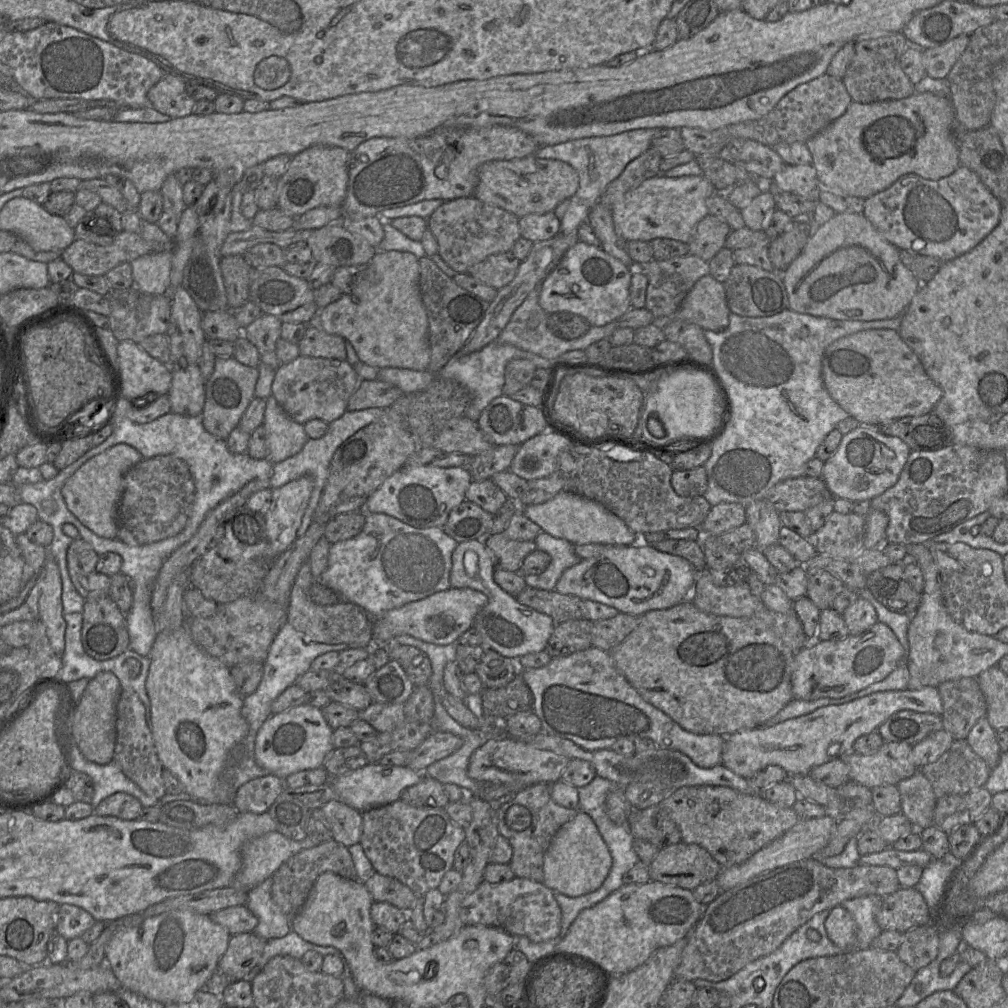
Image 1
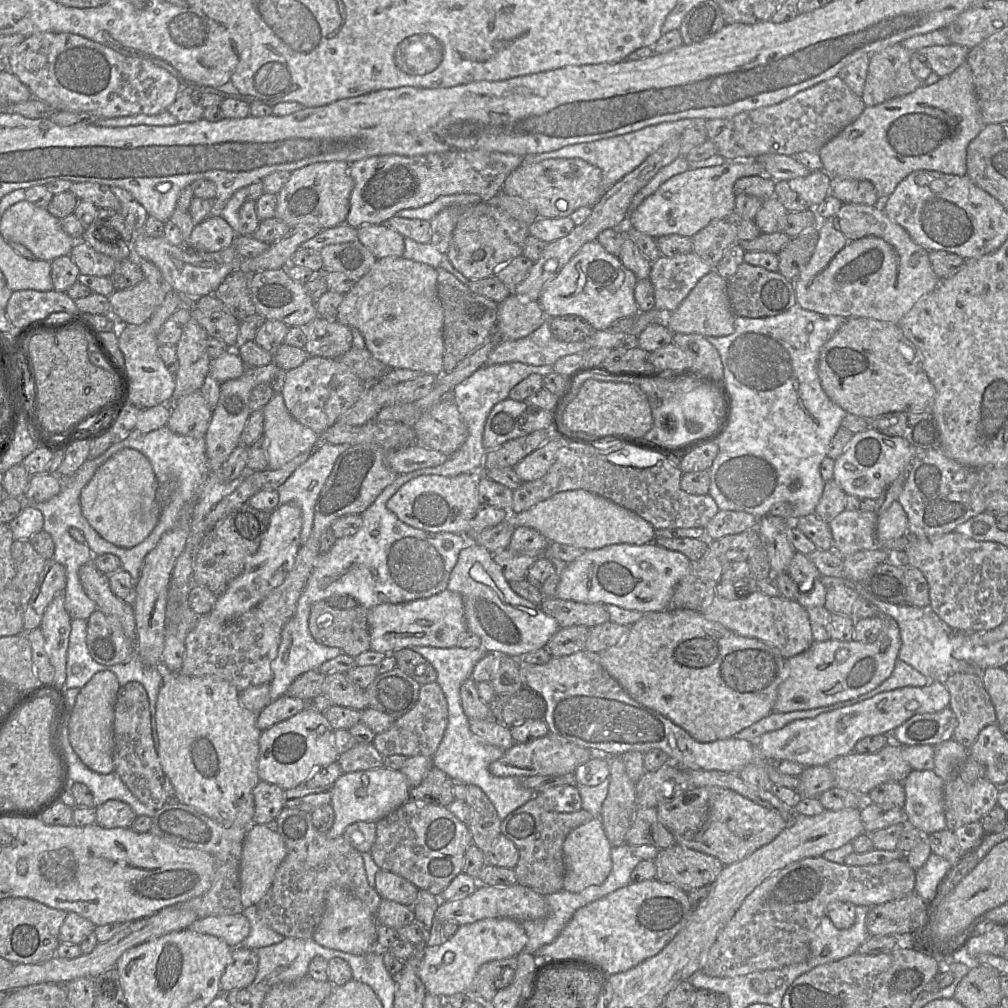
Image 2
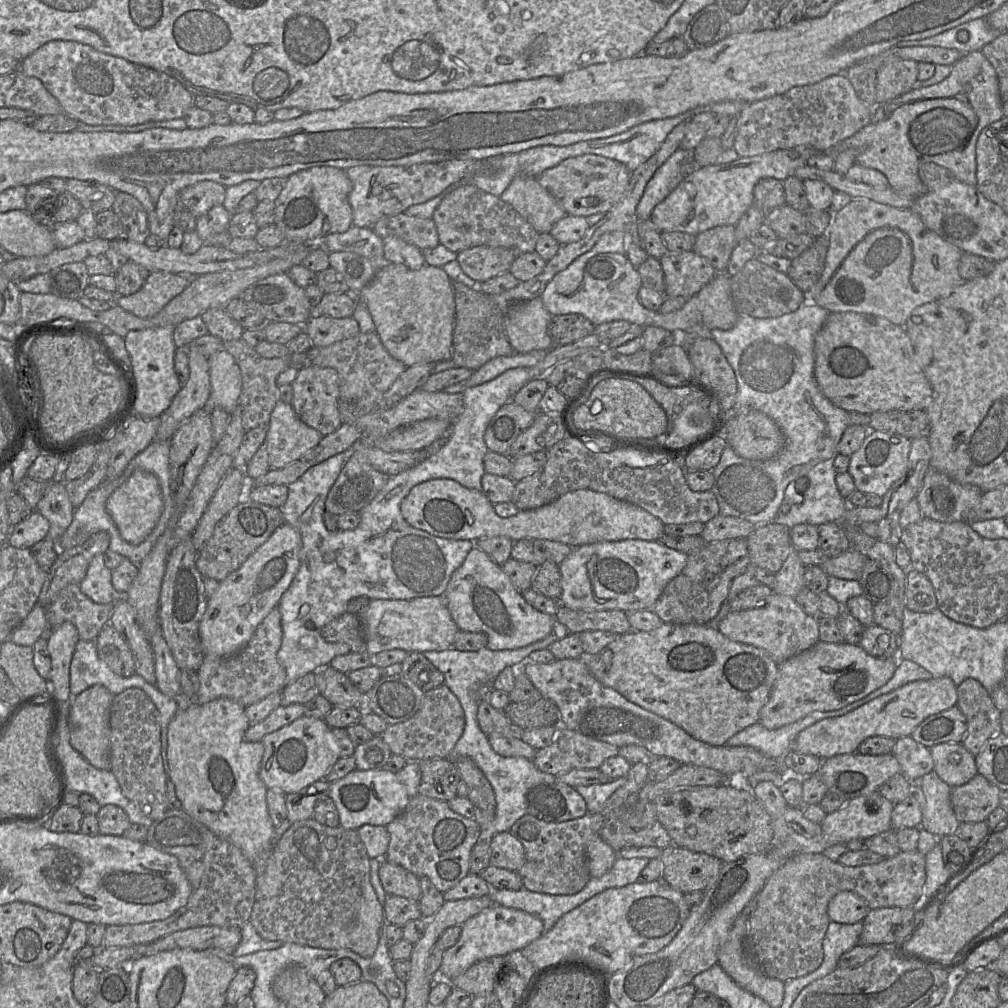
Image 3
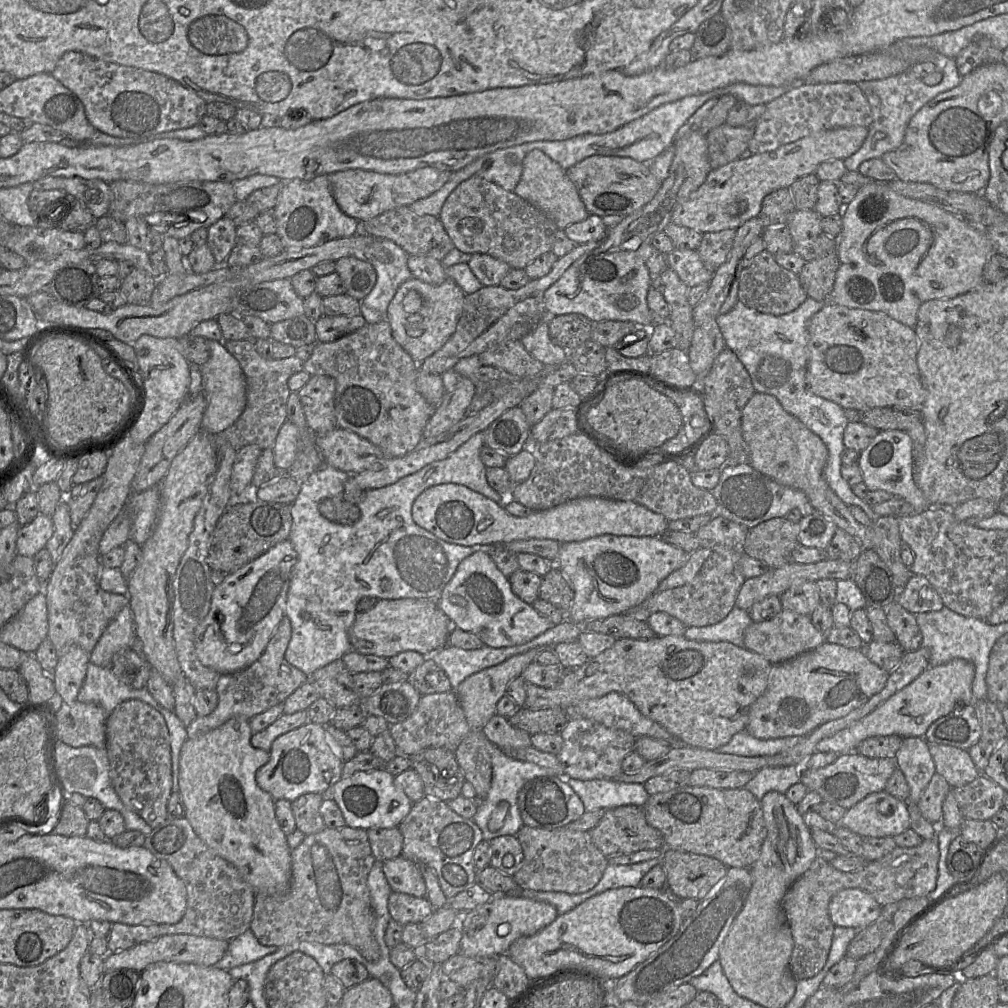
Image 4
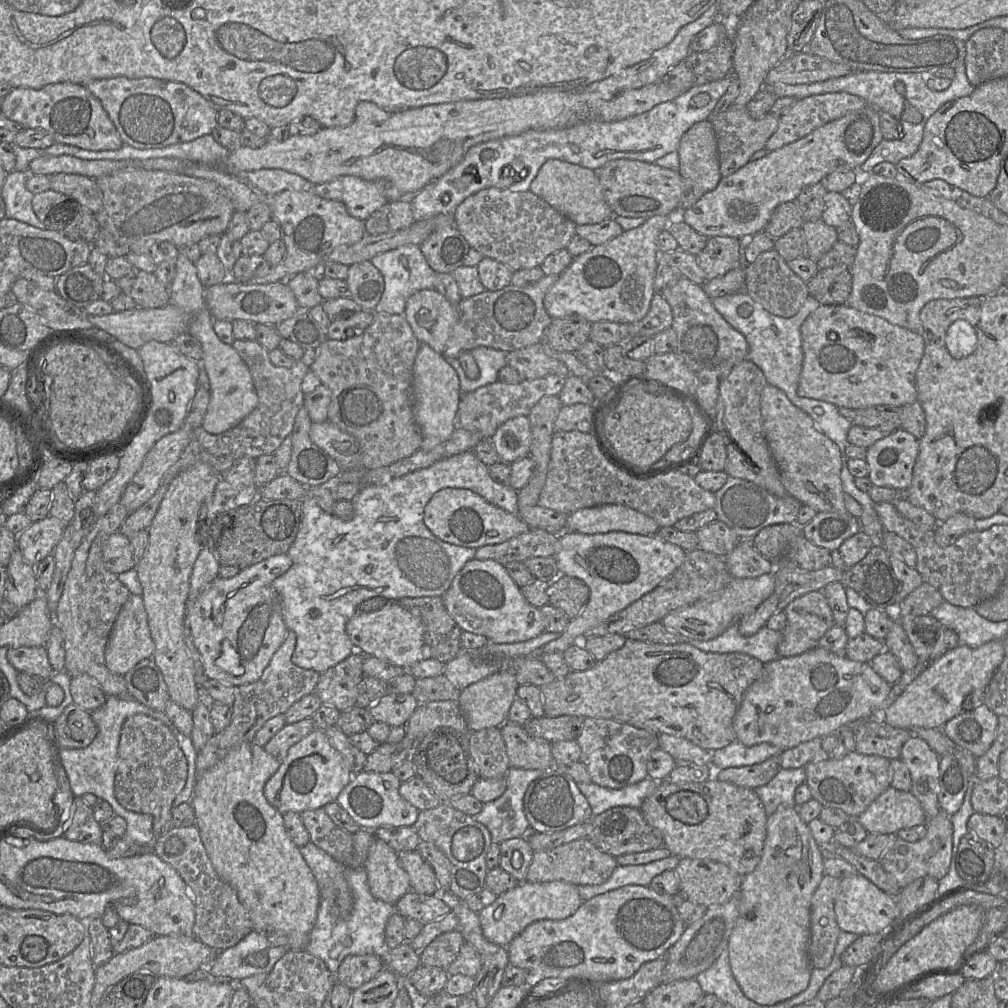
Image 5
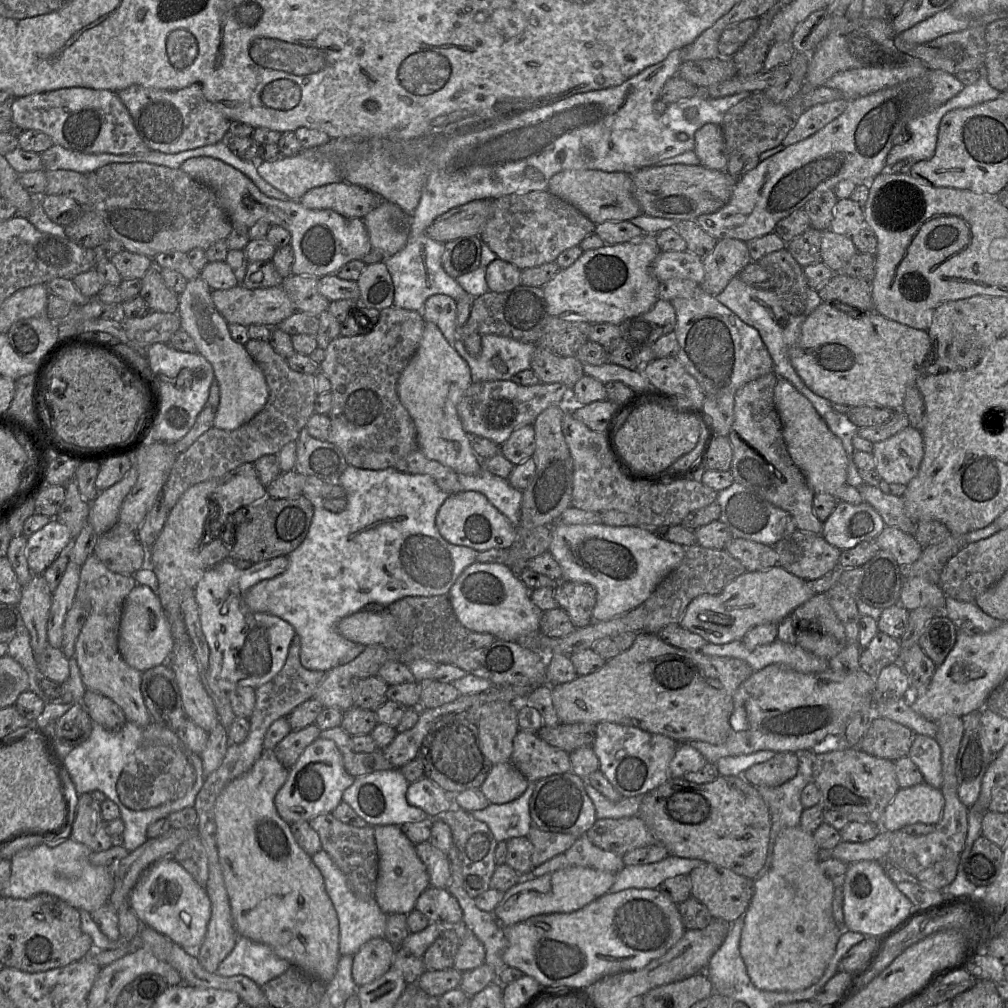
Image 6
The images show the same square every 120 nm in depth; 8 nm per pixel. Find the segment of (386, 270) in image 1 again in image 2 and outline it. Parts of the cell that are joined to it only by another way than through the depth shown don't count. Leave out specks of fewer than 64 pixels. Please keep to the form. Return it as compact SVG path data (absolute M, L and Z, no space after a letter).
M387 256L377 259L373 267L361 277L353 288L344 294L343 300L338 307L335 320L341 324L347 325L350 328L356 328L362 334L365 341L365 348L379 361L383 362L391 369L410 369L419 371L423 374L439 375L443 372L443 354L444 354L444 339L443 339L443 309L437 293L437 269L422 262L406 259L403 256Z

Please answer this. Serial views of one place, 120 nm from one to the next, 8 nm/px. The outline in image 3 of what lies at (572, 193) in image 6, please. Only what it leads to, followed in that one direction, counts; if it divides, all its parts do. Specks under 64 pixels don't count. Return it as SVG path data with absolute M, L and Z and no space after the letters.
M516 176L500 198L511 205L539 234L549 233L553 225L566 216L562 206L534 176Z

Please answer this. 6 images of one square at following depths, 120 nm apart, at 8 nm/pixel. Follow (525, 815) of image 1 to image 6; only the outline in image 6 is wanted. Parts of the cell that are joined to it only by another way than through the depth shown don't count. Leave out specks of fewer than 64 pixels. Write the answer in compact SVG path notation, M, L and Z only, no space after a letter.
M583 836L577 838L565 852L534 867L531 876L540 877L570 867L591 868L617 874L624 866L622 856L598 848Z

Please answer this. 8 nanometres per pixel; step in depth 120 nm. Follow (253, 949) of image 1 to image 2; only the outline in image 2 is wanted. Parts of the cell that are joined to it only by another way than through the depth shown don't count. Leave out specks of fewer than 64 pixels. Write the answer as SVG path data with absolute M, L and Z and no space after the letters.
M232 948L231 962L226 966L221 978L221 992L247 988L254 980L258 969L258 956L251 948Z

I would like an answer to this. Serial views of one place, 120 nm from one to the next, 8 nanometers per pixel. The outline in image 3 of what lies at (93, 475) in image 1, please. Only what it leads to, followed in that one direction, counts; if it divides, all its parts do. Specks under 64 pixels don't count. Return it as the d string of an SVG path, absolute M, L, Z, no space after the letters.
M135 470L108 496L105 508L121 538L132 545L140 544L153 531L163 512L163 498L158 479L149 472Z

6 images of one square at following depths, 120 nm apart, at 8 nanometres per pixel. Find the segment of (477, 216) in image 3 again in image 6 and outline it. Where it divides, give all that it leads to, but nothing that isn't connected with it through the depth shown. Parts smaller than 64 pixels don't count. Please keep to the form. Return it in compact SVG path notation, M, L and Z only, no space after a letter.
M548 191L509 194L492 199L492 203L493 214L479 237L498 258L520 270L555 262L563 251L578 246L596 228L575 206Z

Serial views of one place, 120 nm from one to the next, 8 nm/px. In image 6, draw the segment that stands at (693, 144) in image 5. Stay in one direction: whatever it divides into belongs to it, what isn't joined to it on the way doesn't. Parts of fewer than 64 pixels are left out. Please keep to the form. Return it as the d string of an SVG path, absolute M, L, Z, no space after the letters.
M705 124L694 134L696 153L699 164L717 171L726 169L725 141L719 125Z

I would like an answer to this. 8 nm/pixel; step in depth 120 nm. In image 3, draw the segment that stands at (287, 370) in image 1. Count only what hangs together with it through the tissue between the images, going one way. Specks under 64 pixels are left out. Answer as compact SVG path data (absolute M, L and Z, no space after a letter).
M308 364L298 369L297 376L290 385L293 392L291 406L305 424L318 431L321 436L333 433L342 424L338 409L339 376L335 369Z

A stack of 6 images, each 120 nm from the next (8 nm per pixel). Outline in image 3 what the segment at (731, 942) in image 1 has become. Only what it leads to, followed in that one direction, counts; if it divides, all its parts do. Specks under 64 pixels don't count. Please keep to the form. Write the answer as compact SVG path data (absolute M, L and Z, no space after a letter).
M917 850L900 851L895 856L884 858L876 864L848 867L830 860L822 853L793 855L767 880L754 897L754 911L749 918L747 931L749 958L766 976L783 982L814 972L823 962L822 943L831 922L827 914L829 901L842 891L851 891L861 896L870 910L885 907L914 907L914 904L924 896L925 856Z

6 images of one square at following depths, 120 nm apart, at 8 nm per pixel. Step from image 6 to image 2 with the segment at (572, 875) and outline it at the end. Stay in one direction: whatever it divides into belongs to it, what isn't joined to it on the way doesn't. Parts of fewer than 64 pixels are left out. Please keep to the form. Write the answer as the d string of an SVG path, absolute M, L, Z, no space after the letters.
M487 918L471 924L459 926L456 934L439 946L424 947L424 957L419 970L419 977L427 993L447 998L456 993L472 994L473 980L479 968L490 961L517 957L525 950L528 936L523 925L511 918Z

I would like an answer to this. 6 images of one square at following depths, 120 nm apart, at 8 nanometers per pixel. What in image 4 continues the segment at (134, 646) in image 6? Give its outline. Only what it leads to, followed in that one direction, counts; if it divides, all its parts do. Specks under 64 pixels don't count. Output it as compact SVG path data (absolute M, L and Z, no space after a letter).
M126 605L109 623L90 654L90 662L108 667L112 656L123 648L132 648L136 641L135 623L129 605Z

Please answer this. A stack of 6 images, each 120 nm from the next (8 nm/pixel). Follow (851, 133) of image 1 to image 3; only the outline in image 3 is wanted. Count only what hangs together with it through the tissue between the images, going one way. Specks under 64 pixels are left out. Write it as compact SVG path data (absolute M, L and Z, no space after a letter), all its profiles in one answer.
M973 51L967 54L964 54L960 60L958 60L953 66L951 73L947 78L941 81L938 84L929 86L929 87L919 87L910 90L909 92L897 97L894 100L891 100L884 104L878 104L872 111L873 120L860 131L855 133L853 136L842 141L837 147L835 147L832 152L841 152L847 149L855 149L858 151L858 155L856 157L856 164L859 164L863 167L872 168L882 172L888 180L888 186L895 190L896 192L903 194L907 197L919 197L926 193L926 187L921 181L918 175L918 169L920 165L924 163L934 163L938 166L946 168L949 170L955 178L958 180L972 186L976 186L977 178L976 178L976 143L981 131L988 127L991 123L1001 119L1004 117L1002 103L999 93L999 81L997 77L996 70L992 66L992 64L988 61L988 59L982 54L981 51Z

